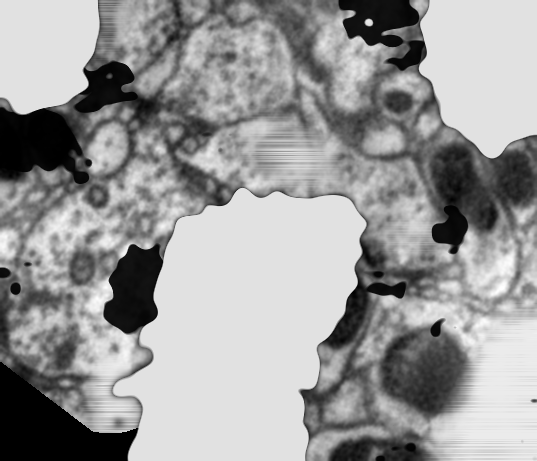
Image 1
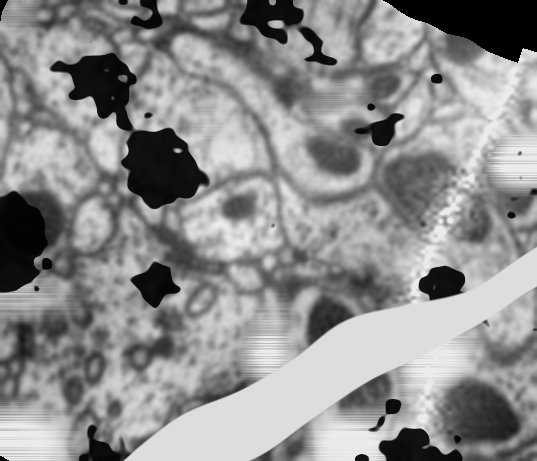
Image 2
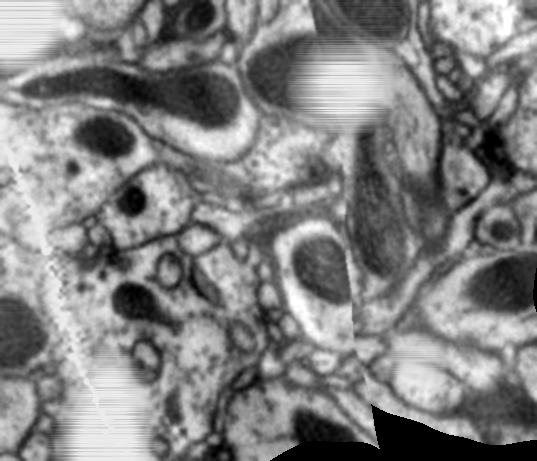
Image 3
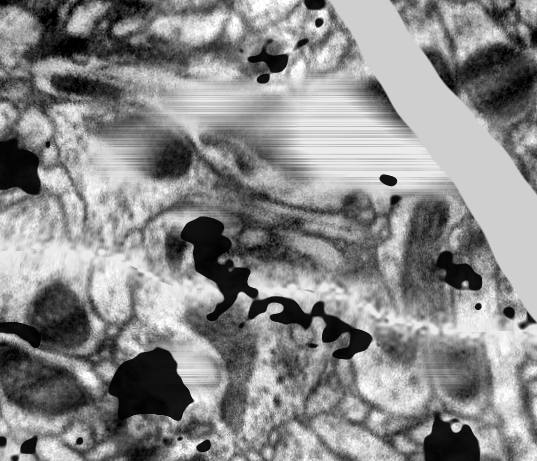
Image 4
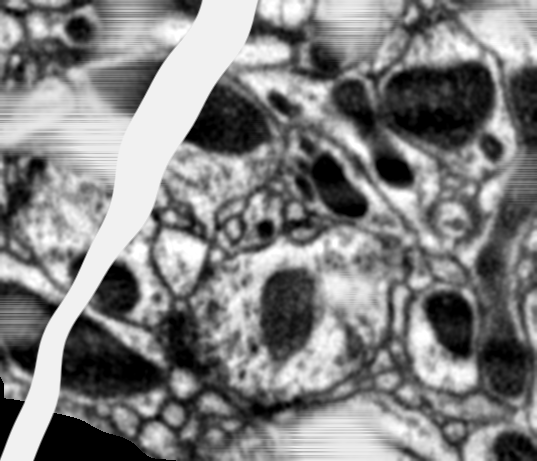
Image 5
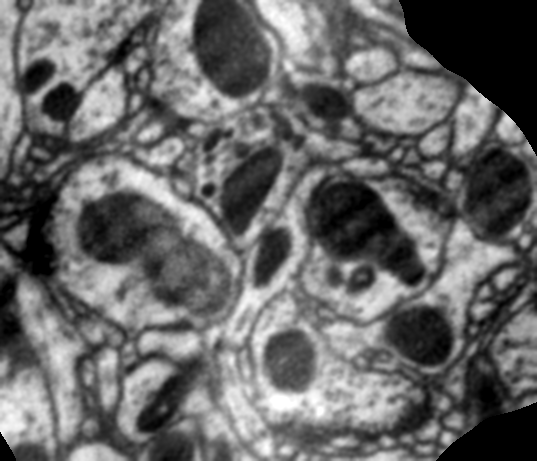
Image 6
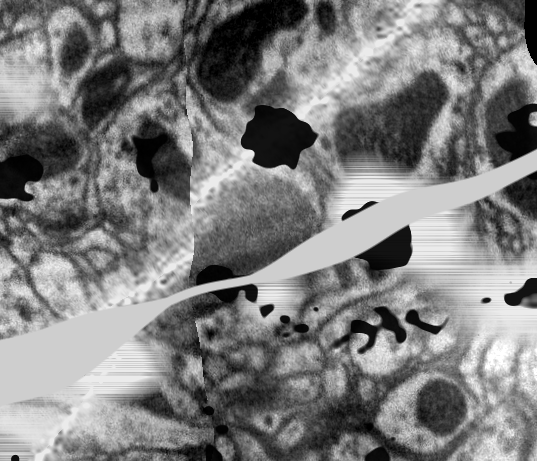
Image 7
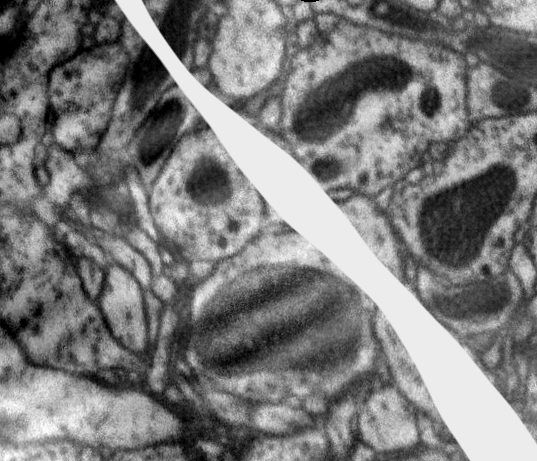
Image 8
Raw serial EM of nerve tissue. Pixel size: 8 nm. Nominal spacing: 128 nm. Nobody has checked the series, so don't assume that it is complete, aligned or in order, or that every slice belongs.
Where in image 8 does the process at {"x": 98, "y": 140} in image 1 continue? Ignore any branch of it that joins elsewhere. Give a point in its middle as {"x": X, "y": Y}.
{"x": 122, "y": 301}

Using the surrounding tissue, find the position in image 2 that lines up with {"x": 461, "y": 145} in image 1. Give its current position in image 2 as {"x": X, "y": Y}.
{"x": 432, "y": 166}

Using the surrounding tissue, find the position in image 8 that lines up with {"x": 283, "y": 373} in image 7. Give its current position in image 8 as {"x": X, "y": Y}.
{"x": 290, "y": 433}

